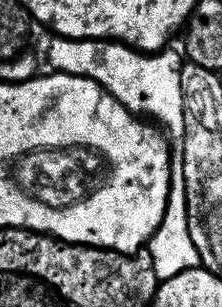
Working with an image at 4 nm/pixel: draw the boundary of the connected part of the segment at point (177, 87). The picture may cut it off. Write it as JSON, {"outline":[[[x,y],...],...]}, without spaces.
{"outline":[[[58,36],[47,46],[46,56],[53,71],[92,78],[128,111],[151,121],[159,120],[154,122],[165,129],[171,141],[178,142],[186,134],[186,114],[182,107],[184,60],[179,53],[178,57],[170,51],[139,52],[137,48],[116,40],[69,40],[67,36]]]}

